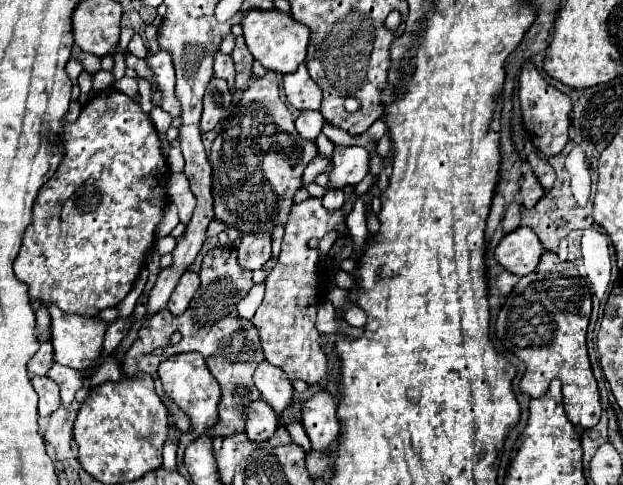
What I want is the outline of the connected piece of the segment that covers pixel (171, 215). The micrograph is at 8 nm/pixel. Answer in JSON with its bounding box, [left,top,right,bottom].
[157,205,179,237]

